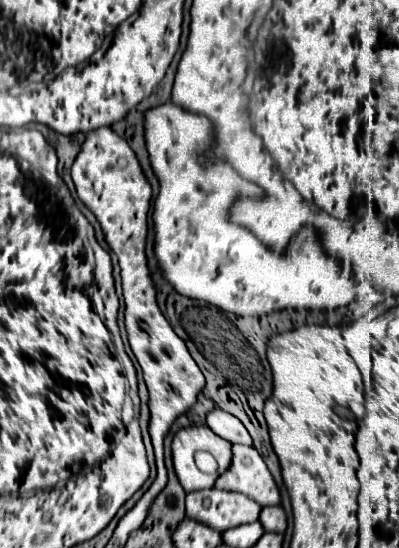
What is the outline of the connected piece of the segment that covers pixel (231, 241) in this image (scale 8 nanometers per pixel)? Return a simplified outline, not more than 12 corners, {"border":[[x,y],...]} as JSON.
{"border":[[146,112],[154,252],[176,292],[236,316],[371,294],[312,228],[276,256],[228,222],[262,190],[206,116]]}

